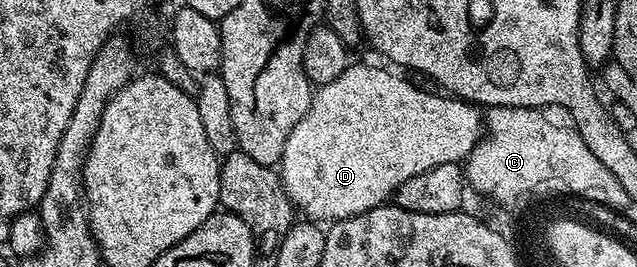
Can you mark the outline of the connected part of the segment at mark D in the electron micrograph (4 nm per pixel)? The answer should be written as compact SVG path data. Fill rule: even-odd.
M349 64L337 79L314 90L309 111L301 123L289 131L289 139L285 139L281 176L292 205L304 218L316 223L334 223L390 202L405 179L413 179L413 175L421 175L421 171L429 171L441 163L457 165L466 162L484 136L484 114L470 101L438 92L426 93L413 82L387 69Z

